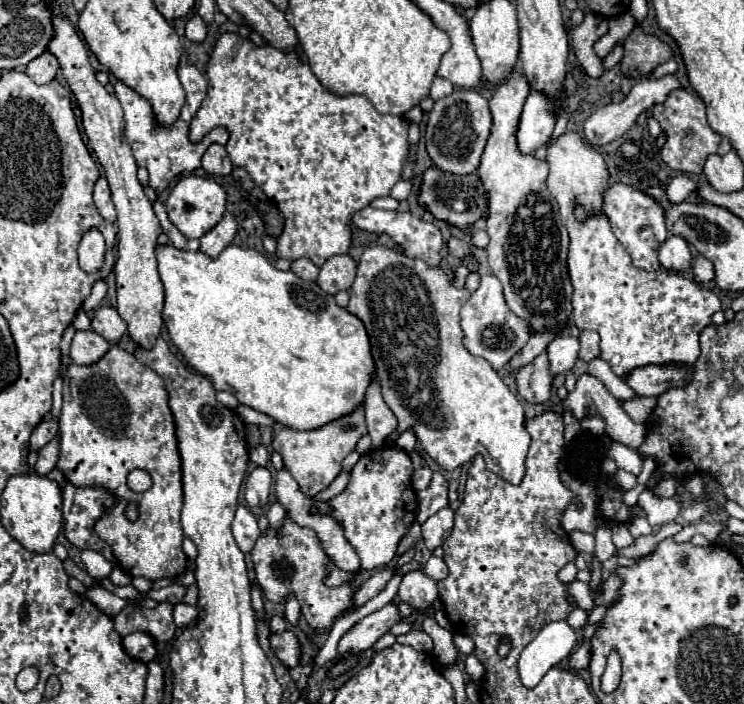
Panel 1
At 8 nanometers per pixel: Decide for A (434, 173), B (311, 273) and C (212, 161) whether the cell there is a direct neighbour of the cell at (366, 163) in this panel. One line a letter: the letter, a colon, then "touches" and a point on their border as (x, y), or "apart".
A: apart
B: touches (308, 258)
C: touches (228, 156)

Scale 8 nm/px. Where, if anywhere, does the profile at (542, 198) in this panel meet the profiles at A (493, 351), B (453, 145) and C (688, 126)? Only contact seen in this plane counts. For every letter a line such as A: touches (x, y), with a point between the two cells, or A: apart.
A: touches (508, 305)
B: touches (489, 134)
C: apart

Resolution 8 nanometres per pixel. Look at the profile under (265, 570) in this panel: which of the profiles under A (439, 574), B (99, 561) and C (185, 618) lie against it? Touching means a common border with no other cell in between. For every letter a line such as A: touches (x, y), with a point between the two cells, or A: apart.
A: apart
B: apart
C: apart

